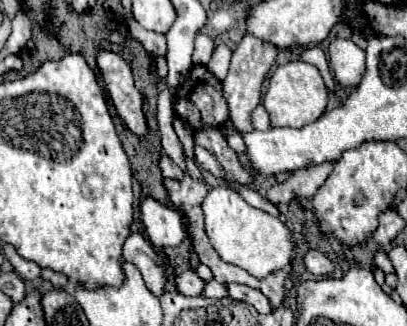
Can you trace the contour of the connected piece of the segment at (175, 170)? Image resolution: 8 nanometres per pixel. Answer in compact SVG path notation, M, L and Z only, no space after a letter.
M161 154L159 168L161 168L161 172L163 172L165 178L181 178L181 174L183 174L183 170L167 154Z

